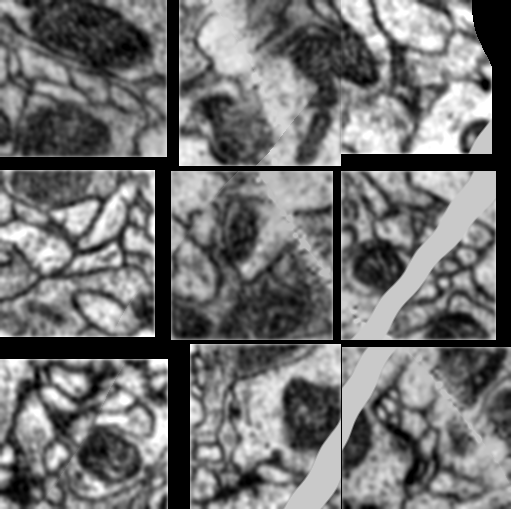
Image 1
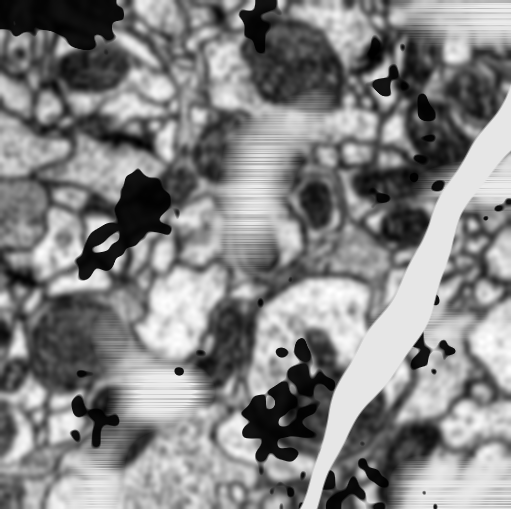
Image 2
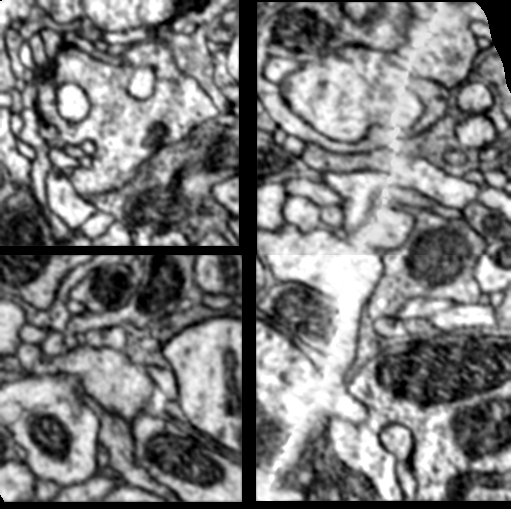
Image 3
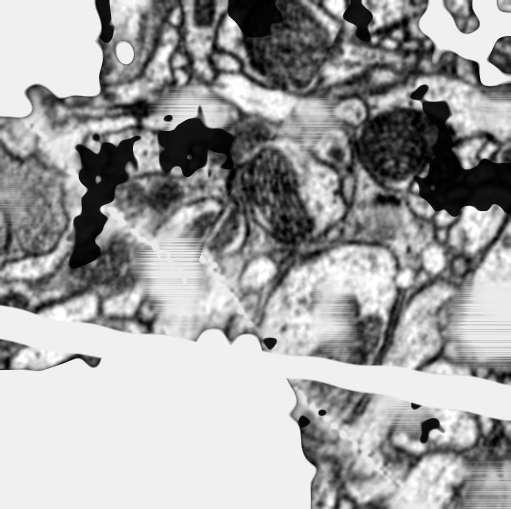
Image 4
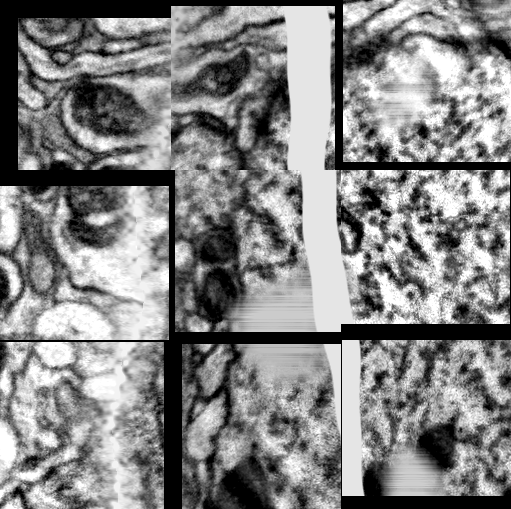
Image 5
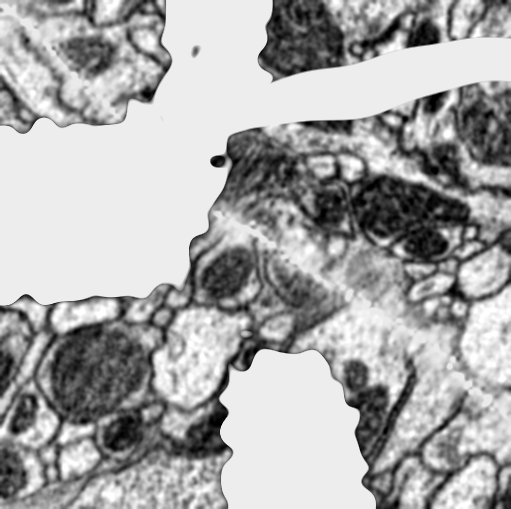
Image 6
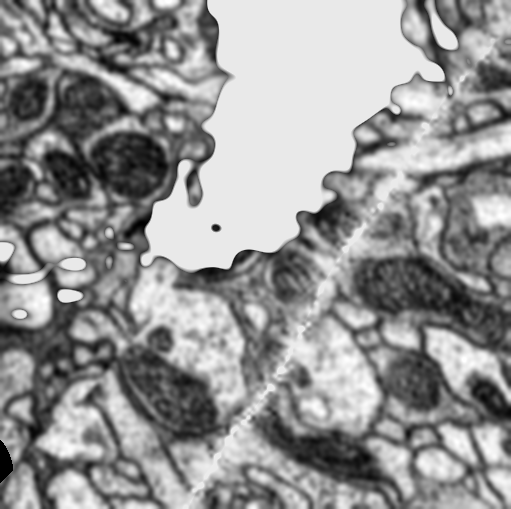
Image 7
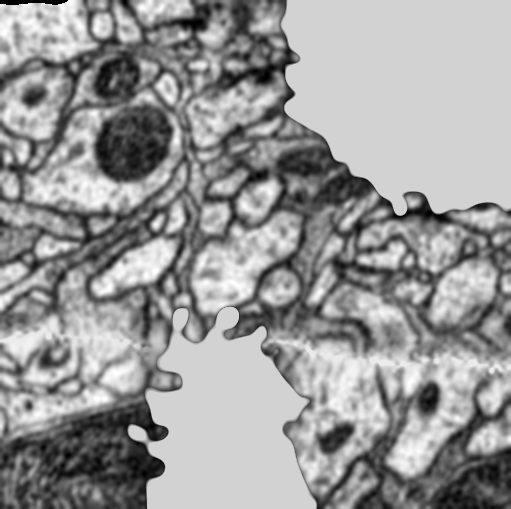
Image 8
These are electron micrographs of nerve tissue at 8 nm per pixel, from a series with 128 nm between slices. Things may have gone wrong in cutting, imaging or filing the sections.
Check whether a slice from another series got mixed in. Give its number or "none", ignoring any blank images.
5

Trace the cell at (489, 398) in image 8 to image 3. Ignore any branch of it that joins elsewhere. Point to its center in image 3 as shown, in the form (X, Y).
(58, 432)

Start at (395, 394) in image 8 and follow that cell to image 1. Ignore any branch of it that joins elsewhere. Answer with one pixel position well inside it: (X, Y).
(379, 203)

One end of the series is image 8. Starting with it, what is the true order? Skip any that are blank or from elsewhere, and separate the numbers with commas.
8, 3, 1, 2, 6, 4, 7

